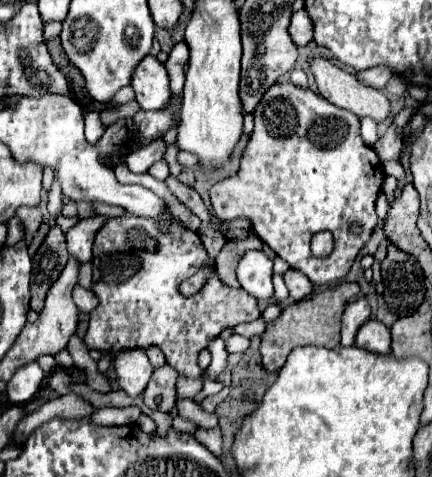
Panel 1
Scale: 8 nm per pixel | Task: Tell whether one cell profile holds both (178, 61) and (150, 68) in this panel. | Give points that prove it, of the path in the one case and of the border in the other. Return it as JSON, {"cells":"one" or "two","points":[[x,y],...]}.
{"cells":"two","points":[[165,64],[166,70],[168,71],[168,76],[170,77],[172,98]]}

